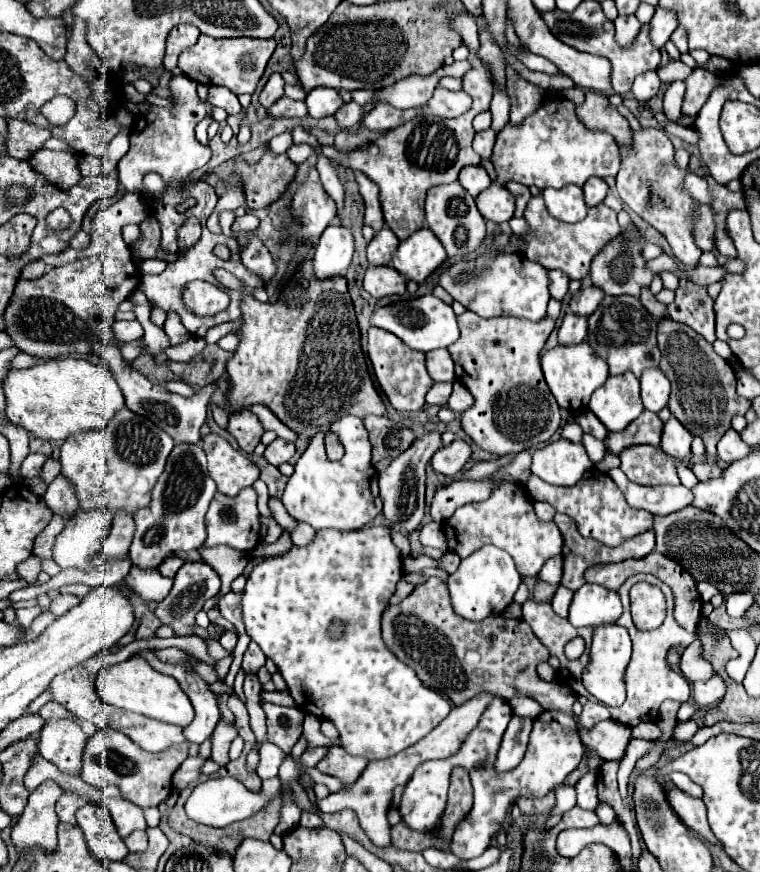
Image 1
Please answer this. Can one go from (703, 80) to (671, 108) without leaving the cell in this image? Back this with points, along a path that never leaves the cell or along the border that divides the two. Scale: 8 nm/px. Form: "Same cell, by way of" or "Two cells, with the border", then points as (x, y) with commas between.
Two cells, with the border (682, 115), (681, 108), (683, 105), (684, 95), (686, 92), (685, 80)

